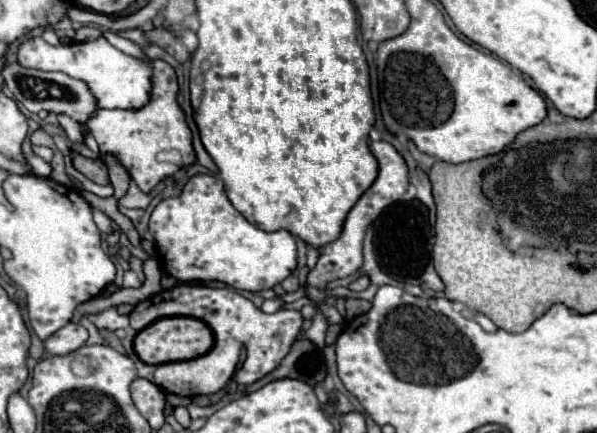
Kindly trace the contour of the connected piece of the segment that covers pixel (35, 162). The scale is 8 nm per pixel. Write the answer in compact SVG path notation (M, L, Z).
M25 154L25 158L27 158L27 162L31 164L31 168L33 168L33 172L37 176L51 176L51 164L47 164L43 158L39 158L39 156L27 156L27 154Z

